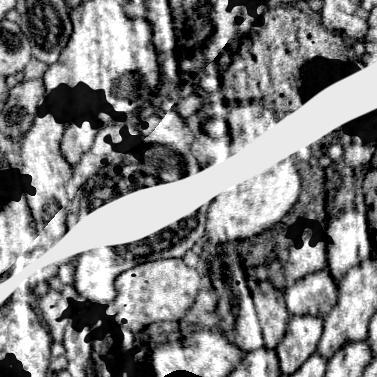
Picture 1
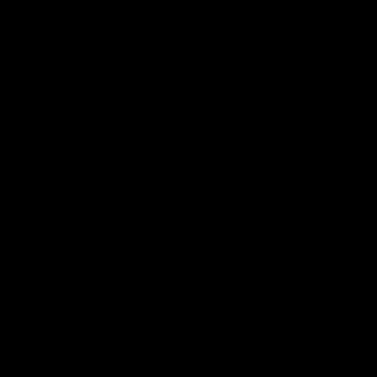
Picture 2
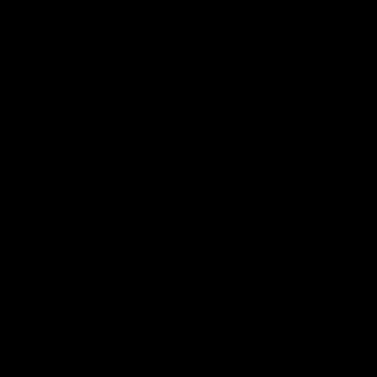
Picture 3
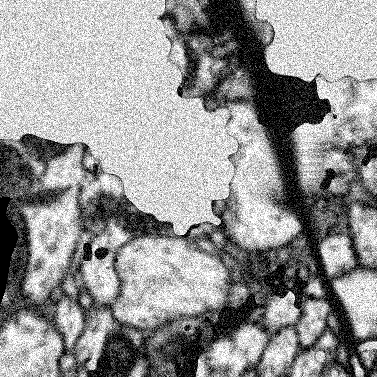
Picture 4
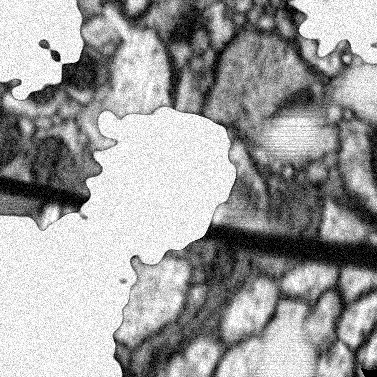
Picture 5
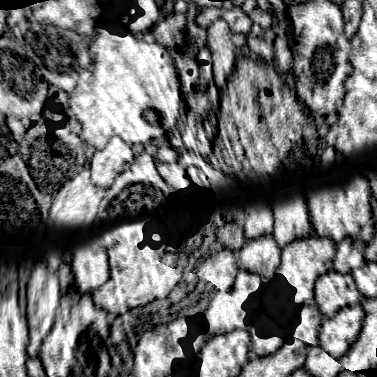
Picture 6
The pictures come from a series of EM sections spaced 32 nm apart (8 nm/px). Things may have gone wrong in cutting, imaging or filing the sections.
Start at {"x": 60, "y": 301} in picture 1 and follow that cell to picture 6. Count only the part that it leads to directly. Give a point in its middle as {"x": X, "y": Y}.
{"x": 44, "y": 302}

